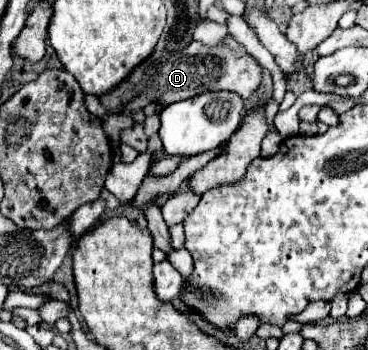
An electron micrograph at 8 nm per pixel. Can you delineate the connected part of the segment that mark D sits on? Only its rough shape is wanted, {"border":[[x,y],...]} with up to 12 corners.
{"border":[[235,39],[153,51],[99,95],[133,115],[207,91],[247,101],[259,63]]}

